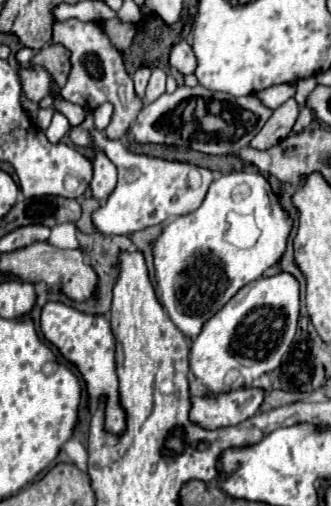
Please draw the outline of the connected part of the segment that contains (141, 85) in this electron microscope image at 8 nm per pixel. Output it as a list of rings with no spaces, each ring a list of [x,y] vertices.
[[[138,67],[132,75],[134,79],[134,87],[136,87],[136,93],[140,93],[140,97],[144,95],[144,89],[146,89],[146,83],[148,83],[148,77],[150,77],[150,67]]]

